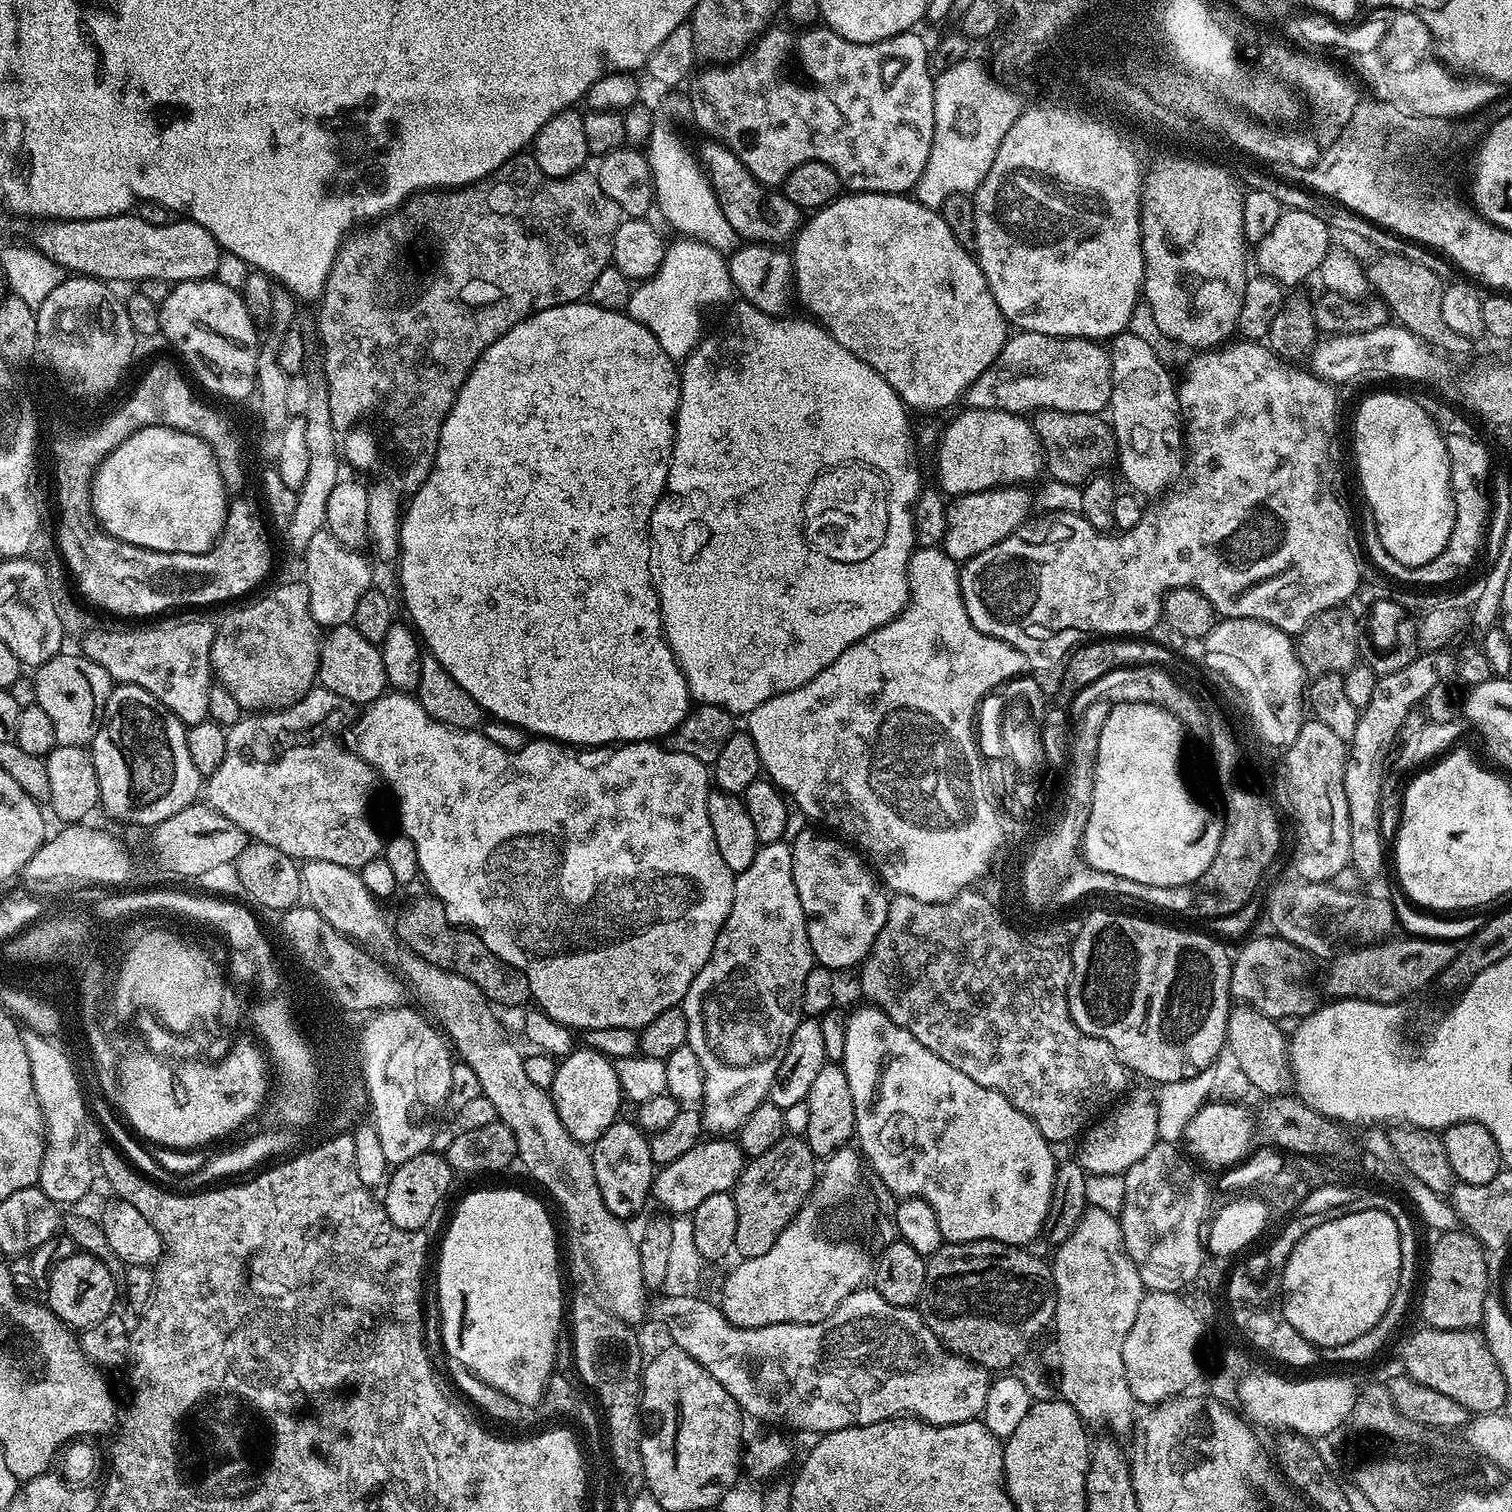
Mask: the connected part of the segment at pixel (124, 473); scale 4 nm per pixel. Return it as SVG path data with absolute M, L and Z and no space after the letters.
M155 424L130 434L130 438L126 442L122 442L122 446L118 446L104 459L92 479L92 511L96 513L96 519L100 527L110 533L116 540L121 540L124 543L130 543L138 547L149 548L152 551L200 555L211 551L216 541L220 539L220 534L224 529L224 520L228 514L229 501L230 492L229 489L224 487L224 475L220 472L220 466L216 461L216 454L212 447L194 434L179 432L176 428L164 428L160 424Z

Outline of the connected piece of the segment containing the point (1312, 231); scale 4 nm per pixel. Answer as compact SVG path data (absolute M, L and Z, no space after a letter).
M1293 208L1281 211L1278 222L1274 222L1274 230L1266 234L1260 243L1255 245L1256 264L1259 275L1268 276L1283 284L1285 289L1292 290L1295 284L1300 284L1308 275L1319 269L1322 258L1328 253L1330 229L1322 218L1309 212L1294 210Z

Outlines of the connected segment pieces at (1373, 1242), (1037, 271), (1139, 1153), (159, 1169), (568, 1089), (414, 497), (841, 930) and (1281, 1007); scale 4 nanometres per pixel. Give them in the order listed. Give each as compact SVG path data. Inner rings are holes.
M1382 1209L1349 1210L1345 1217L1314 1226L1294 1246L1282 1271L1284 1277L1284 1310L1282 1317L1317 1349L1342 1346L1353 1342L1375 1326L1390 1306L1399 1286L1402 1254L1398 1229L1393 1218Z
M1051 109L1029 112L1028 116L1024 116L1023 120L1016 124L1016 128L1013 128L1012 132L1007 133L1006 138L1002 138L1002 146L998 146L998 154L994 158L986 178L977 186L974 195L971 197L974 210L974 230L976 231L974 255L976 261L980 264L980 269L990 286L990 290L994 294L994 302L998 302L998 310L1004 315L1004 319L1008 321L1013 329L1021 332L1037 332L1047 336L1079 336L1082 340L1108 342L1131 325L1128 323L1132 320L1132 311L1136 308L1136 299L1138 301L1141 299L1144 282L1144 255L1140 245L1140 189L1142 187L1142 167L1140 168L1140 166L1142 166L1141 161L1136 159L1135 156L1129 155L1129 152L1125 149L1125 144L1121 143L1120 139L1117 139L1113 131L1109 131L1109 127L1092 123L1092 120L1083 119L1081 116L1073 115L1072 112L1052 111Z
M1151 1087L1134 1088L1079 1137L1080 1149L1074 1152L1074 1159L1082 1165L1085 1173L1093 1176L1119 1176L1134 1166L1138 1158L1144 1158L1160 1140L1157 1093Z
M92 1102L88 1106L93 1119L98 1120L99 1124L104 1128L105 1132L112 1138L111 1143L125 1156L130 1164L137 1171L143 1172L145 1177L151 1178L153 1181L167 1186L171 1191L177 1193L179 1196L192 1196L194 1193L207 1189L210 1185L219 1183L222 1178L236 1178L238 1174L244 1172L251 1173L258 1167L265 1165L268 1161L275 1158L284 1158L288 1155L297 1153L300 1146L298 1146L298 1136L293 1132L279 1131L279 1130L266 1130L260 1132L258 1135L251 1138L247 1138L242 1142L241 1148L231 1148L224 1150L224 1158L220 1157L219 1153L215 1153L210 1156L210 1160L204 1166L198 1166L193 1169L192 1172L196 1175L196 1178L191 1178L188 1172L182 1172L178 1176L174 1172L170 1172L165 1168L165 1165L158 1159L155 1164L150 1162L154 1154L145 1149L145 1145L141 1141L138 1141L130 1132L129 1129L123 1124L123 1121L117 1116L114 1117L113 1107L101 1102Z
M577 1047L559 1061L550 1095L558 1110L558 1118L562 1118L562 1126L566 1126L578 1143L591 1146L609 1126L617 1123L619 1117L616 1115L620 1112L622 1093L616 1064L593 1048Z
M577 302L577 303L574 303L574 304L559 304L559 305L558 305L558 306L554 306L554 307L553 307L553 308L551 308L551 309L550 309L550 310L542 310L542 311L541 311L541 312L536 312L536 313L534 313L534 314L533 314L533 316L527 316L527 318L525 318L525 320L523 320L523 321L522 321L522 322L518 322L518 323L517 323L517 324L516 324L516 325L514 325L514 326L513 326L513 328L511 328L511 329L510 329L510 330L506 330L506 334L502 334L502 338L498 338L498 342L494 342L494 343L493 343L493 344L491 344L491 346L490 346L490 347L489 347L489 348L488 348L488 349L487 349L487 350L485 350L485 352L483 352L483 353L482 353L482 354L481 354L481 355L480 355L480 357L479 357L479 358L478 358L478 362L477 362L477 363L476 363L476 364L475 364L475 365L474 365L474 366L473 366L473 367L472 367L472 372L471 372L471 373L470 373L470 375L469 375L469 376L468 376L468 377L467 377L467 378L466 378L466 382L465 382L465 383L464 383L464 384L463 384L463 386L461 386L461 388L460 388L460 393L458 393L458 394L457 394L457 396L456 396L456 401L455 401L455 402L454 402L454 406L453 406L453 407L452 407L452 409L451 409L451 410L450 410L450 414L449 414L449 415L448 415L448 417L446 417L446 419L445 419L445 420L444 420L444 425L443 425L443 426L442 426L442 430L441 430L441 431L440 431L440 437L439 437L439 438L438 438L438 446L437 446L437 447L436 447L436 457L435 457L435 458L434 458L434 462L433 462L433 463L432 463L432 469L431 469L431 470L430 470L430 474L429 474L429 475L428 475L428 477L427 477L427 478L426 478L426 482L425 482L425 483L424 483L424 485L422 485L422 487L420 487L420 489L419 489L419 490L418 490L418 491L417 491L417 492L414 492L414 493L411 493L411 496L410 496L410 499L409 499L409 500L412 500L412 501L410 501L410 502L409 502L409 504L408 504L408 501L407 501L407 504L406 504L406 507L405 507L405 508L404 508L404 509L403 509L403 512L402 512L402 519L401 519L401 522L400 522L400 559L399 559L399 561L398 561L398 569L399 569L399 568L400 568L400 592L401 592L401 594L402 594L402 595L404 595L404 608L405 608L405 610L406 610L406 611L408 611L408 616L409 616L409 618L408 618L408 617L407 617L407 619L408 619L408 620L409 620L409 621L410 621L410 624L411 624L411 627L412 627L412 628L413 628L413 629L415 629L415 631L416 631L416 632L417 632L417 633L418 633L418 636L419 636L419 639L420 639L420 640L421 640L421 641L422 641L422 644L423 644L423 647L424 647L424 648L425 648L425 649L427 649L427 651L428 651L428 652L429 652L429 653L430 653L430 655L431 655L431 656L433 656L433 657L434 657L434 658L438 658L438 662L439 662L439 663L440 663L440 665L442 665L442 667L444 667L444 669L445 669L445 670L446 670L446 674L450 674L450 678L454 678L454 682L458 682L458 686L462 686L462 690L466 690L466 694L470 694L470 698L474 698L474 702L478 702L478 706L479 706L479 707L480 707L480 708L481 708L481 710L483 710L483 711L484 711L484 712L485 712L485 713L487 713L487 715L488 715L488 716L489 716L489 717L492 717L492 718L495 718L495 719L497 719L497 720L505 720L505 721L506 721L506 722L510 722L510 723L511 723L511 724L513 724L513 725L514 725L514 726L518 726L518 727L519 727L519 728L523 728L523 729L524 729L524 731L525 731L525 732L527 732L527 733L529 733L529 734L531 734L531 735L532 735L532 736L533 736L533 737L536 737L536 738L547 738L547 739L549 739L549 740L558 740L558 741L560 741L560 743L562 743L562 744L571 744L571 745L573 745L573 746L615 746L615 745L618 745L618 744L622 744L622 743L625 743L625 742L631 742L631 741L633 741L633 740L650 740L650 741L653 741L653 742L656 742L656 741L659 741L659 740L660 740L660 739L661 739L661 738L667 738L667 737L669 737L669 736L671 736L671 734L672 734L672 731L673 731L673 730L674 730L674 729L675 729L675 728L677 728L677 727L678 727L678 726L679 726L679 724L681 724L681 723L682 723L682 721L684 721L684 720L685 720L685 718L687 718L687 717L688 717L688 714L689 714L689 711L690 711L690 697L689 697L689 694L688 694L688 687L687 687L687 686L686 686L686 678L685 678L685 677L684 677L684 676L683 676L683 675L682 675L682 673L681 673L681 672L680 672L680 667L678 667L678 666L677 666L677 664L676 664L676 659L675 659L675 658L674 658L674 654L673 654L673 653L672 653L672 652L671 652L671 650L669 650L669 649L668 649L668 643L667 643L667 642L666 642L666 641L665 641L665 640L664 640L664 630L663 630L663 628L661 628L661 627L660 627L660 603L659 603L659 602L658 602L658 594L657 594L657 593L656 593L656 585L655 585L655 584L653 584L653 582L652 582L652 545L651 545L651 543L650 543L650 541L649 541L649 538L648 538L648 523L649 523L649 522L650 522L650 518L651 518L651 517L652 517L652 511L653 511L653 510L654 510L654 506L655 506L655 505L656 505L656 503L657 503L657 502L659 502L659 501L660 501L660 495L661 495L661 494L662 494L662 493L663 493L663 492L664 492L664 487L665 487L665 486L666 486L666 482L667 482L667 481L668 481L668 467L670 467L670 458L671 458L671 457L672 457L672 447L673 447L673 446L674 446L674 438L675 438L675 437L676 437L676 411L677 411L677 410L678 410L678 406L679 406L679 405L680 405L680 368L679 368L679 367L678 367L678 364L677 364L677 361L674 361L674 360L672 360L672 359L671 359L671 358L670 358L670 354L666 354L666 350L662 350L662 346L658 346L658 338L654 338L654 334L650 334L650 330L646 330L646 326L642 326L642 325L641 325L641 324L639 324L639 323L638 323L638 322L634 322L634 318L630 318L630 317L629 317L629 316L628 316L628 315L626 315L626 314L625 314L625 313L624 313L624 312L615 312L615 311L614 311L614 310L606 310L606 309L605 309L605 308L600 308L600 307L598 307L598 306L597 306L597 304L594 304L594 303L591 303L591 302Z
M807 826L790 844L794 886L798 890L802 910L808 917L812 959L822 968L855 969L870 954L886 922L890 896L882 887L877 873L855 847L835 835L812 830Z
M1268 936L1250 941L1240 953L1235 953L1231 995L1274 1021L1286 1015L1297 1018L1309 1016L1316 1011L1318 1001L1316 988L1308 981L1308 972L1304 969L1306 954L1290 942Z

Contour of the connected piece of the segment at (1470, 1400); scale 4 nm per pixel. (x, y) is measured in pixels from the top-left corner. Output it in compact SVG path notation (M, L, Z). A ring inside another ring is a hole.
M1424 1326L1421 1329L1404 1344L1403 1371L1410 1378L1422 1382L1422 1386L1430 1386L1430 1390L1438 1390L1438 1394L1454 1398L1454 1402L1469 1414L1500 1412L1504 1408L1506 1382L1483 1335L1467 1328L1442 1330Z

